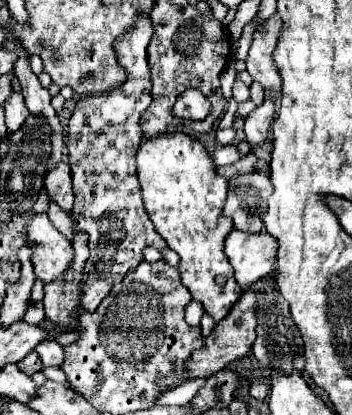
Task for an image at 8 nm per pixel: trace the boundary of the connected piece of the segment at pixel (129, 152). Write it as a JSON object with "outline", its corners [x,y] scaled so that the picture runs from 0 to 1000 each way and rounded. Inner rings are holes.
{"outline":[[[401,41],[384,55],[384,70],[338,89],[327,118],[338,147],[355,147],[366,176],[361,195],[310,224],[230,234],[190,301],[190,359],[213,465],[202,528],[219,552],[253,561],[259,605],[241,634],[241,687],[230,720],[230,740],[247,749],[270,749],[315,706],[315,692],[349,677],[349,667],[406,629],[412,595],[440,595],[452,605],[474,600],[474,586],[440,557],[418,508],[406,504],[384,412],[384,364],[406,335],[406,320],[395,320],[395,287],[429,248],[429,176],[418,147],[418,108],[429,84],[429,46]],[[259,687],[287,696],[247,696]]]}

